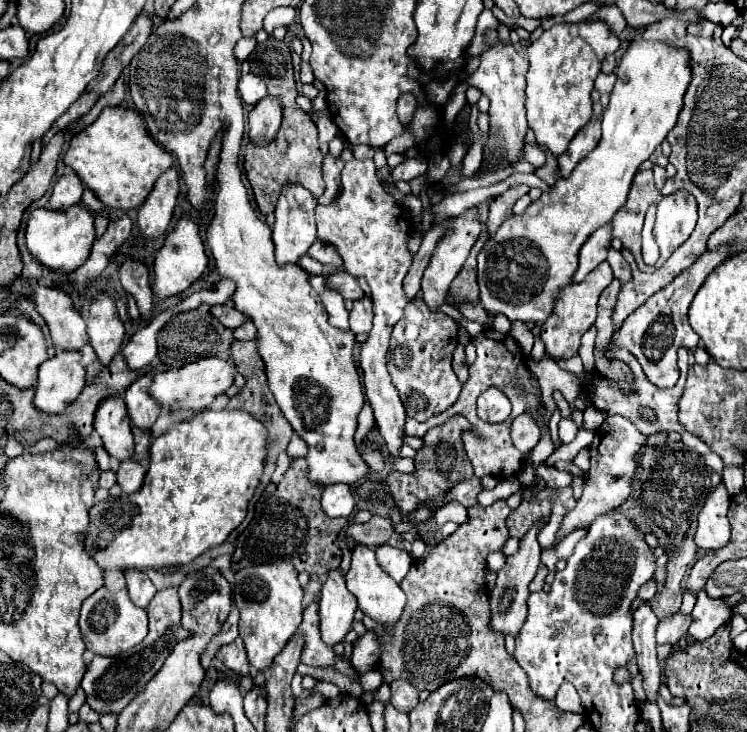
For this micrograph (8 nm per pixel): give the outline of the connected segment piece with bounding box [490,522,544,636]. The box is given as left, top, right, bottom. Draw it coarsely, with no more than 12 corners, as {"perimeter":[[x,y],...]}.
{"perimeter":[[536,534],[508,556],[490,594],[490,626],[516,636],[526,622],[528,584],[538,570]]}

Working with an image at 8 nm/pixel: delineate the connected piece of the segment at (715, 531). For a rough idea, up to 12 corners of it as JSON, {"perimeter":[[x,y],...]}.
{"perimeter":[[720,484],[698,516],[696,544],[720,550],[728,544],[730,496]]}

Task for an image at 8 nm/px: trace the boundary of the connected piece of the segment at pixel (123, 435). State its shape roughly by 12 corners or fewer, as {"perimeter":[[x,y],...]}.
{"perimeter":[[104,398],[94,430],[116,460],[134,452],[124,398]]}

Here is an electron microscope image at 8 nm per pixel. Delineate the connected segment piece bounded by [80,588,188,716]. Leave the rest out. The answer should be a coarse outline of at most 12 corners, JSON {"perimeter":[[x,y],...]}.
{"perimeter":[[178,590],[148,606],[150,632],[130,654],[94,656],[86,704],[120,714],[188,632]]}

